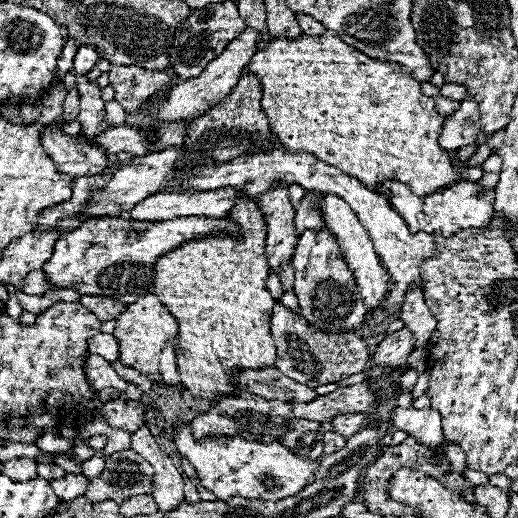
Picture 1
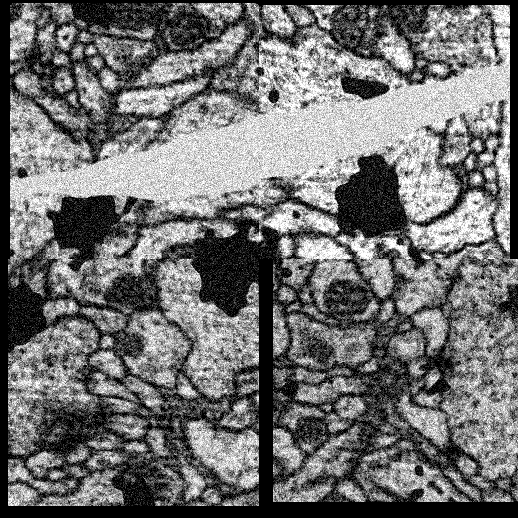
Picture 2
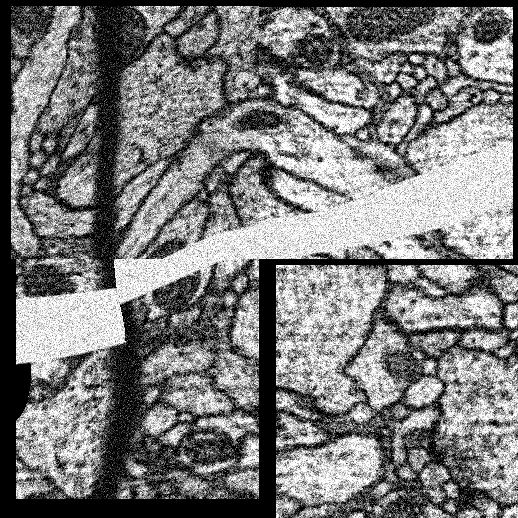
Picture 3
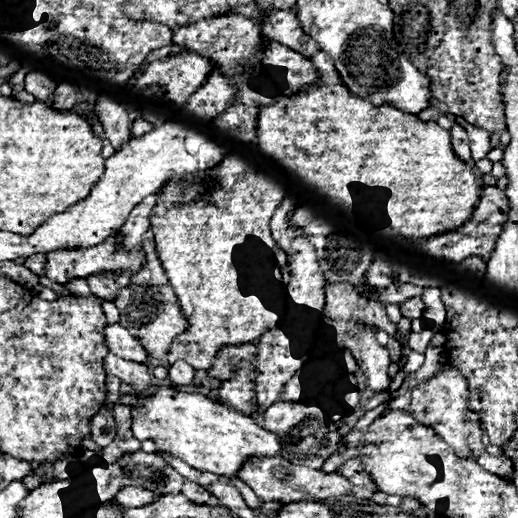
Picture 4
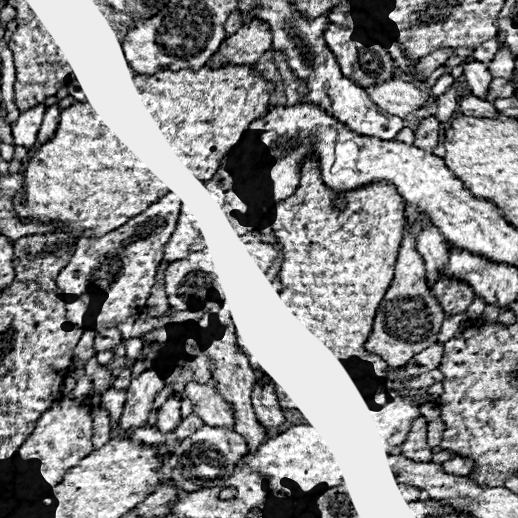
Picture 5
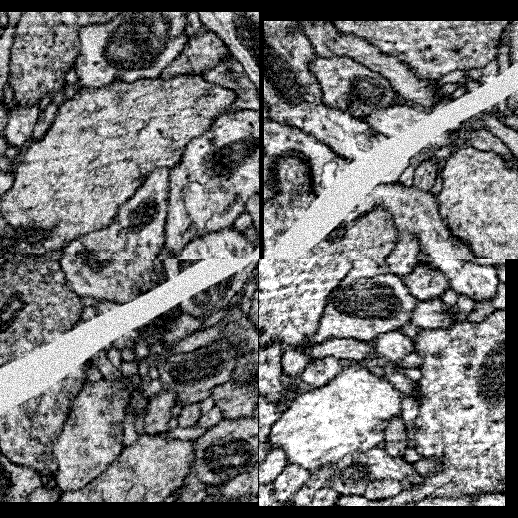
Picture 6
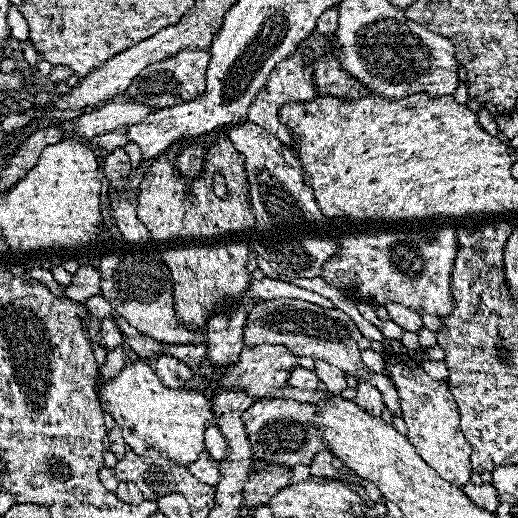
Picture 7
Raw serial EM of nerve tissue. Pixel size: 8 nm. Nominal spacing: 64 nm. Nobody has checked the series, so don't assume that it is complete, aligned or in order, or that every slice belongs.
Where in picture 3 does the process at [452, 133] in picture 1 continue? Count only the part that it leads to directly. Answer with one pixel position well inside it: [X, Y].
[89, 118]

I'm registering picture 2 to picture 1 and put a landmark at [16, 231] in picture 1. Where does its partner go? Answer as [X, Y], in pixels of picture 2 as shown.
[34, 238]

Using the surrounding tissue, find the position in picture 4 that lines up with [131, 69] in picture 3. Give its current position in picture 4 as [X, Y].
[356, 99]

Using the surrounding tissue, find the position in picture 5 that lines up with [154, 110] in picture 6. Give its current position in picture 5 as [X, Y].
[193, 109]

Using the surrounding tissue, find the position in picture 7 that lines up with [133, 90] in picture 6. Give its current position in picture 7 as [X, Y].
[387, 108]

